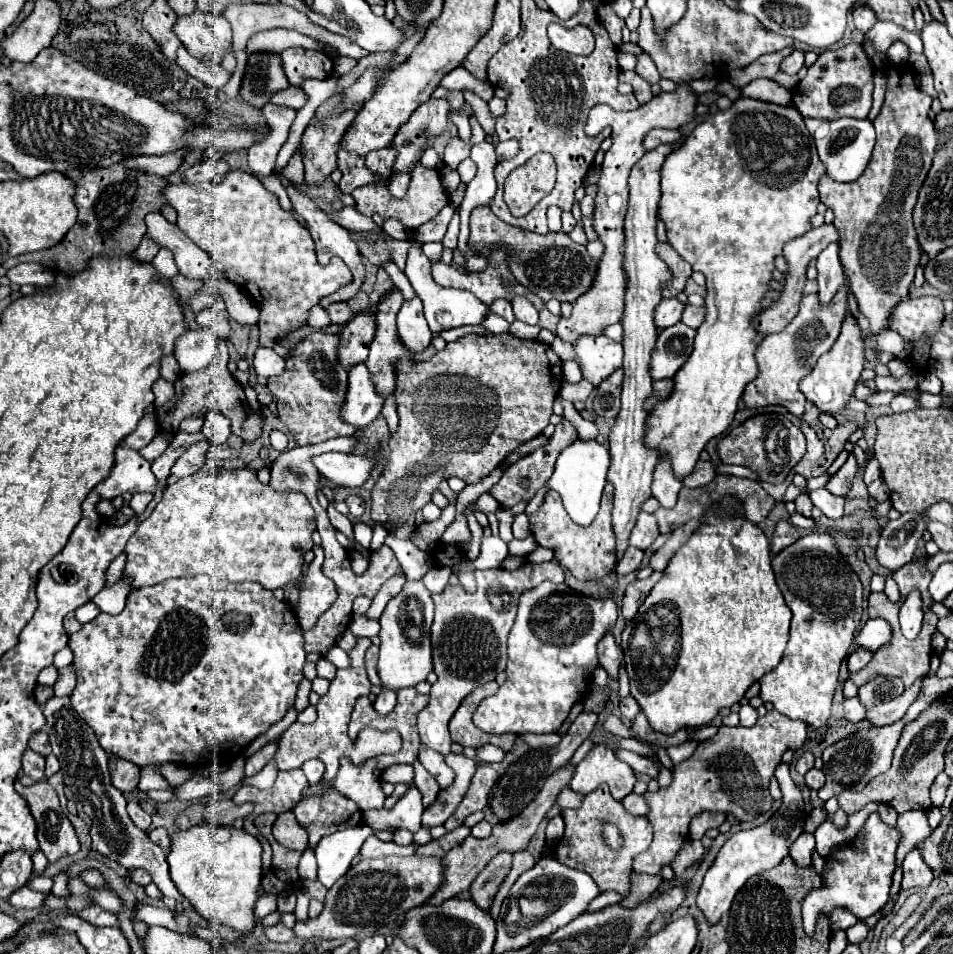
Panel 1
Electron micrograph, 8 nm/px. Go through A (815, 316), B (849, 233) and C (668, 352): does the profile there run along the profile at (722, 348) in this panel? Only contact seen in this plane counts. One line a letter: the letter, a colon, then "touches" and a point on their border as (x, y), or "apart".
A: touches (758, 370)
B: touches (818, 191)
C: touches (688, 356)

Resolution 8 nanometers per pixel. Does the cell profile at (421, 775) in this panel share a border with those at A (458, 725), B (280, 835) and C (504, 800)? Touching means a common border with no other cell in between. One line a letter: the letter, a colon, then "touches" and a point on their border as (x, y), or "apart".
A: apart
B: apart
C: apart

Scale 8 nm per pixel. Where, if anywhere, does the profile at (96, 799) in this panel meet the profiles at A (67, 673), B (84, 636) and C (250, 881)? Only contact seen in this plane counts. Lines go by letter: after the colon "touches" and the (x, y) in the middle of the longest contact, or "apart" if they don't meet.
A: touches (62, 696)
B: touches (89, 726)
C: touches (172, 880)

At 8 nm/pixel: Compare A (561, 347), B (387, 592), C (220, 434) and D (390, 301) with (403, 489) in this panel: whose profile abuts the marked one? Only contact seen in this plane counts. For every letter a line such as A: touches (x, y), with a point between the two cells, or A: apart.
A: touches (556, 353)
B: apart
C: apart
D: touches (396, 371)

